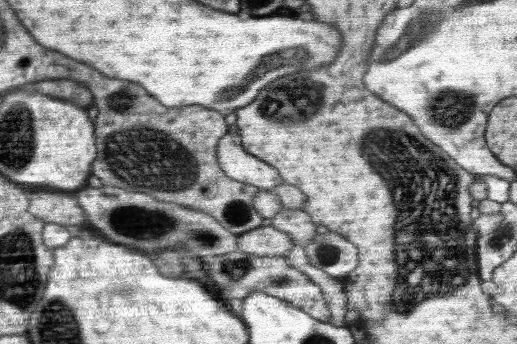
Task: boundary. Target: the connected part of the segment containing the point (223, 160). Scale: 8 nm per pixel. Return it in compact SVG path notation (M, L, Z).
M226 133L222 136L216 155L226 176L234 180L268 191L283 183L276 168L244 151L240 134Z

